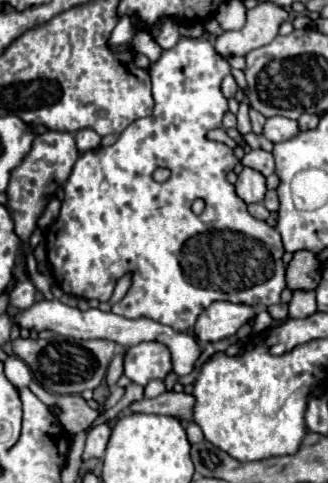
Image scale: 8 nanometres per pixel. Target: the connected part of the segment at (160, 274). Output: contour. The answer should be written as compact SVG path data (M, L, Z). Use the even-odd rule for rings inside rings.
M181 38L149 66L155 100L153 114L129 124L113 146L89 150L75 162L65 182L61 214L51 225L46 240L51 274L65 294L109 302L115 282L125 272L133 272L129 292L111 310L125 318L145 316L177 332L191 330L197 316L217 300L255 308L279 304L279 296L285 290L285 264L281 262L285 250L281 236L267 222L249 216L245 202L235 194L233 184L227 182L227 174L239 162L233 150L205 138L209 130L223 126L223 116L229 112L227 98L221 94L221 80L229 70L229 62L209 40ZM157 168L167 168L171 178L155 182L151 174ZM195 198L203 198L207 204L199 216L191 212Z

